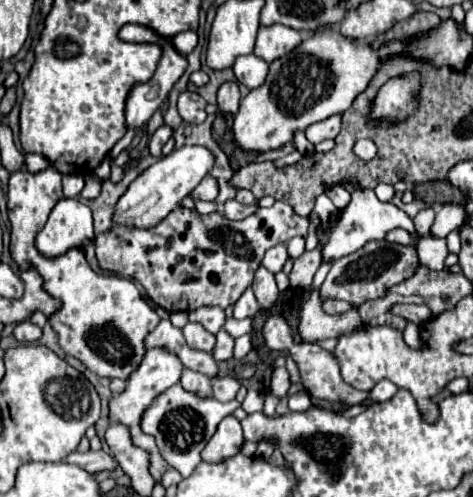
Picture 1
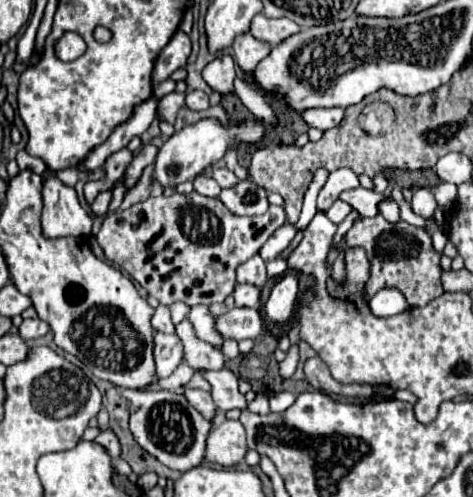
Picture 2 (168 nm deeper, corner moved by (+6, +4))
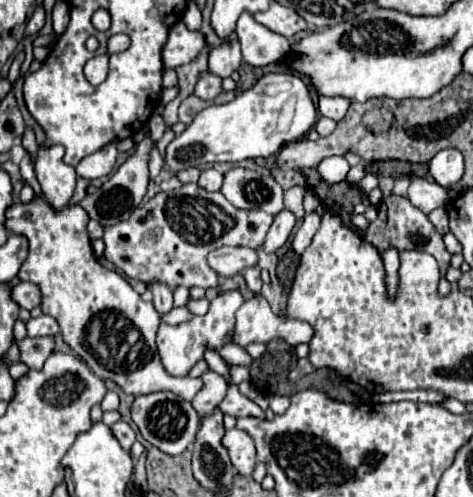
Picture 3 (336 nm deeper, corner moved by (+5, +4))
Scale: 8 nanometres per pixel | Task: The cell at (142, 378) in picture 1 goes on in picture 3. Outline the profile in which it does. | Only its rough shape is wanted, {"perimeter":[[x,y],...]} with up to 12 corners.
{"perimeter":[[239,291],[213,299],[205,317],[161,323],[157,347],[169,375],[187,375],[205,347],[223,347]]}

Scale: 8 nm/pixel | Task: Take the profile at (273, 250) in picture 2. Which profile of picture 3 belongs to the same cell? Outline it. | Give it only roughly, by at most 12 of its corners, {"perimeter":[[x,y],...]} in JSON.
{"perimeter":[[287,209],[275,217],[267,233],[265,253],[285,245],[295,217]]}

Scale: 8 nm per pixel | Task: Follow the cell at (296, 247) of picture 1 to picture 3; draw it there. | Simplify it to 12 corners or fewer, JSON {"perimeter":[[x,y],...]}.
{"perimeter":[[339,155],[327,157],[317,171],[323,181],[345,181],[349,163]]}

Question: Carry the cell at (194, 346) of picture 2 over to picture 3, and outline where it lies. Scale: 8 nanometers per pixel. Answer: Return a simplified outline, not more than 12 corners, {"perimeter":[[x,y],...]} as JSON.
{"perimeter":[[207,369],[203,389],[191,403],[199,415],[207,415],[227,393],[223,375]]}

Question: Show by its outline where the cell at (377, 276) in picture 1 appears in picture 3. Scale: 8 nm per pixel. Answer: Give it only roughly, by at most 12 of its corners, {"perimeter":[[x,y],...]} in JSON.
{"perimeter":[[389,195],[363,231],[379,253],[389,247],[423,251],[441,267],[439,295],[449,251],[425,213],[407,197]]}

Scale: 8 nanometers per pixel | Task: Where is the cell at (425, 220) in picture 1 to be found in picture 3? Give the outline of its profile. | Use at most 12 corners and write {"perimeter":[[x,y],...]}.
{"perimeter":[[413,179],[409,201],[423,213],[443,207],[447,189]]}

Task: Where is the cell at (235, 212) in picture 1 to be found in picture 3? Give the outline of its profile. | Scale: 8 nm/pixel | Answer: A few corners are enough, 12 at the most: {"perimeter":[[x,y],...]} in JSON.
{"perimeter":[[235,167],[221,193],[237,209],[277,215],[283,189],[269,173]]}

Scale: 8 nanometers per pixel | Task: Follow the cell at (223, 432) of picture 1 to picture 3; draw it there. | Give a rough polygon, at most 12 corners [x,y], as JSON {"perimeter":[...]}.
{"perimeter":[[227,429],[223,447],[241,475],[257,463],[255,441],[243,429]]}

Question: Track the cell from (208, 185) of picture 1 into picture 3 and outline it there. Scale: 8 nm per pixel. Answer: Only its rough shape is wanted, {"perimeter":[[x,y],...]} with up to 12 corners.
{"perimeter":[[205,169],[199,187],[219,191],[223,175],[215,169]]}

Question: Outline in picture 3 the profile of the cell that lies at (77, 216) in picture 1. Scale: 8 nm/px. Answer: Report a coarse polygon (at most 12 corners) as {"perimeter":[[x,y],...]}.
{"perimeter":[[39,147],[35,175],[53,211],[69,205],[75,169],[65,149]]}

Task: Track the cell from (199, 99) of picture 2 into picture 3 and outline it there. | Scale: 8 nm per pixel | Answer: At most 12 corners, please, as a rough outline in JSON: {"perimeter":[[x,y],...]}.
{"perimeter":[[203,73],[195,85],[195,95],[213,101],[221,93],[221,79]]}

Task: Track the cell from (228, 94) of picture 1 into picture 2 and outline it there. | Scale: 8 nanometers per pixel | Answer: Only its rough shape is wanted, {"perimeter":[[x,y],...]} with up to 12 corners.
{"perimeter":[[216,57],[202,77],[222,95],[234,91],[234,59]]}

